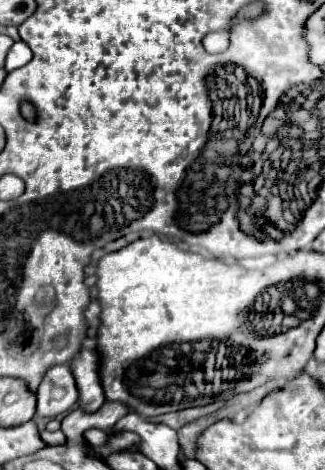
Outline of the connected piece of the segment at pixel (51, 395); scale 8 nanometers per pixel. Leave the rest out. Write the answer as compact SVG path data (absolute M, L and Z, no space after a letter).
M70 365L50 367L38 387L38 415L56 417L78 401L78 387Z

